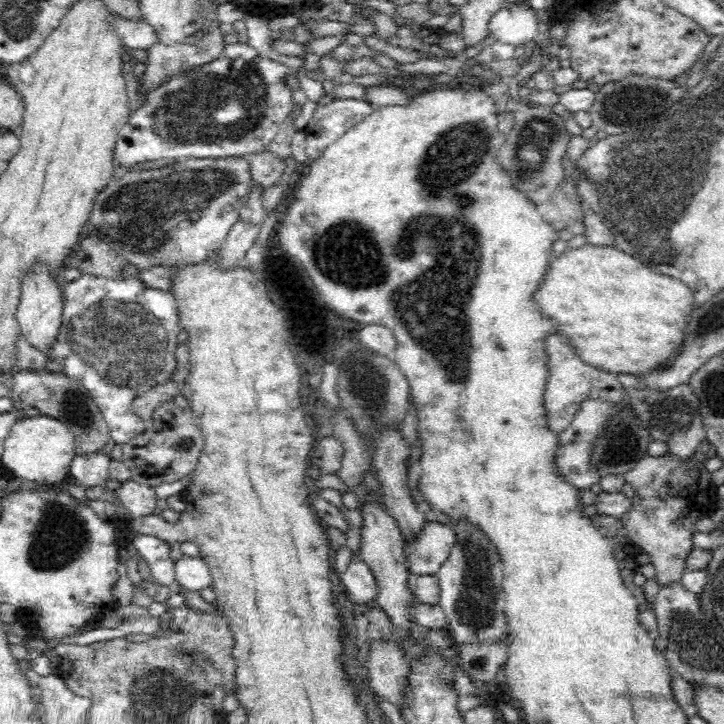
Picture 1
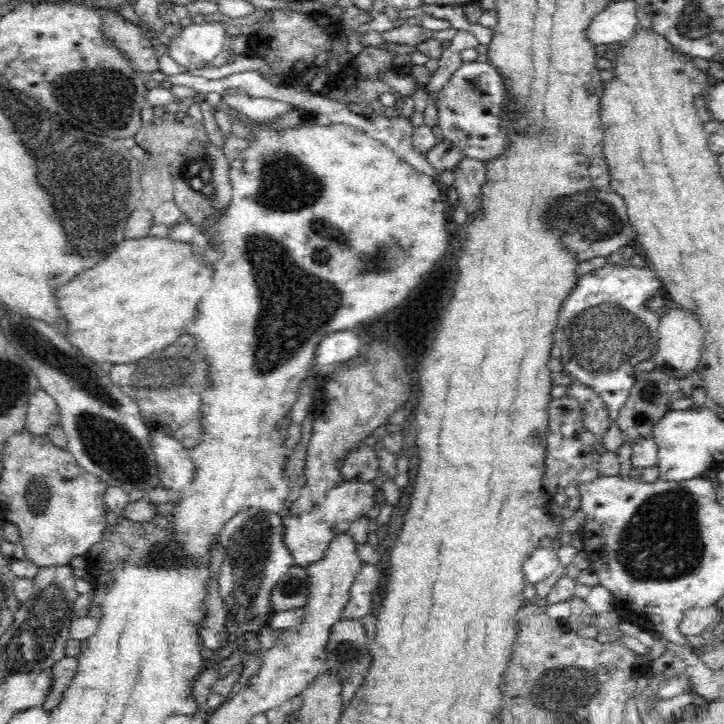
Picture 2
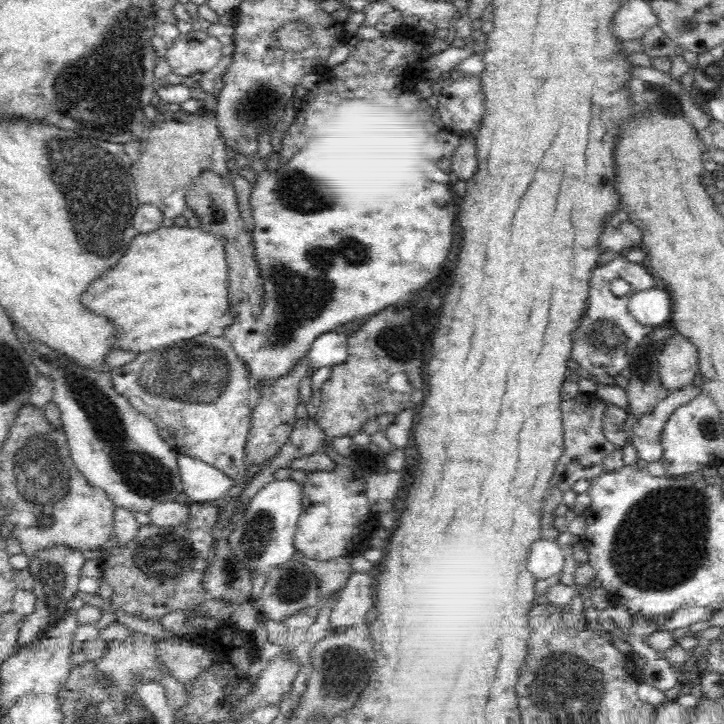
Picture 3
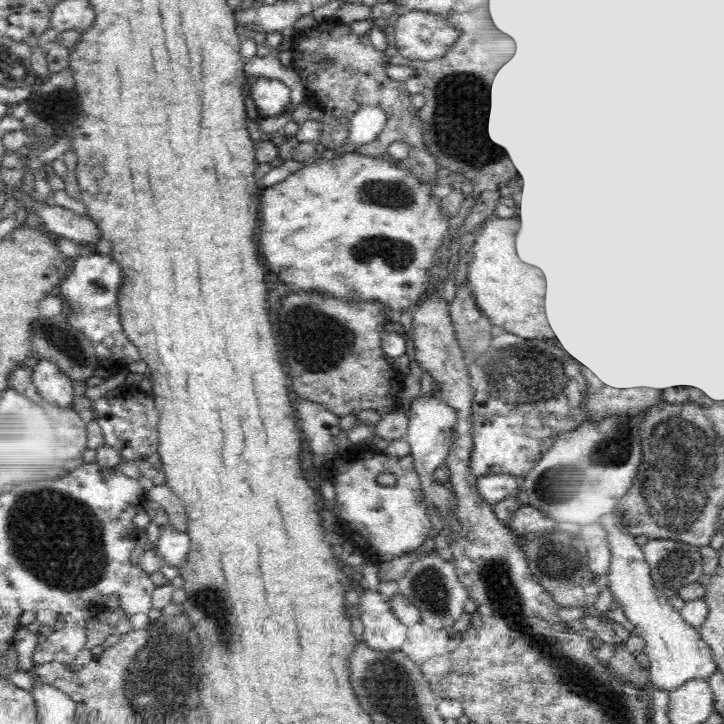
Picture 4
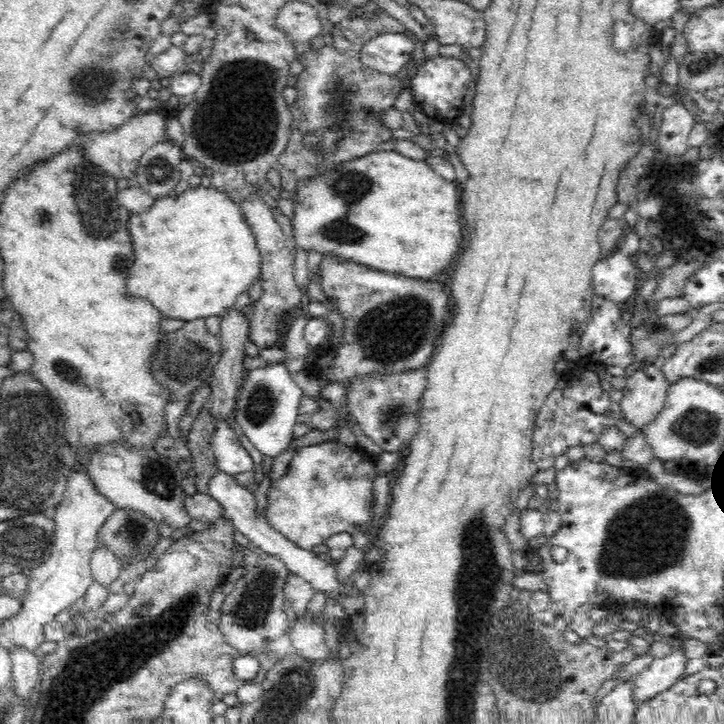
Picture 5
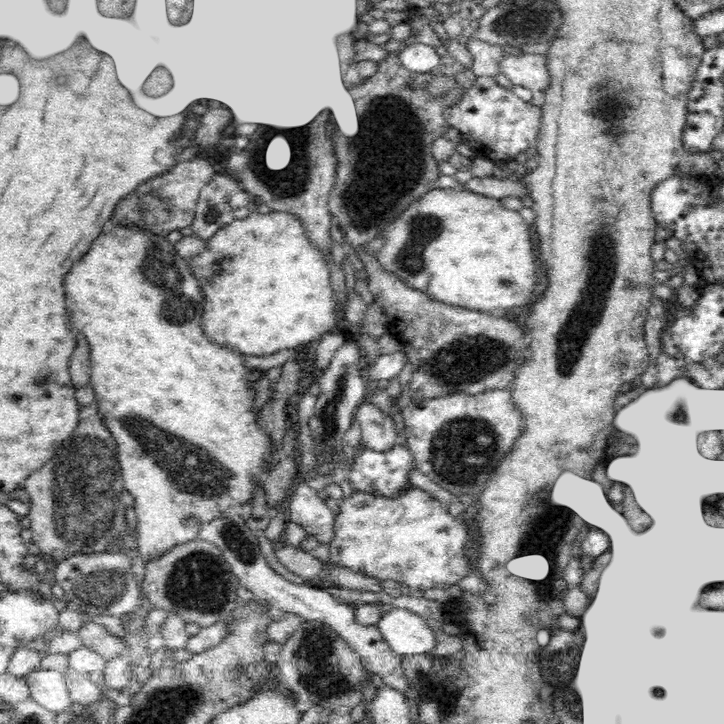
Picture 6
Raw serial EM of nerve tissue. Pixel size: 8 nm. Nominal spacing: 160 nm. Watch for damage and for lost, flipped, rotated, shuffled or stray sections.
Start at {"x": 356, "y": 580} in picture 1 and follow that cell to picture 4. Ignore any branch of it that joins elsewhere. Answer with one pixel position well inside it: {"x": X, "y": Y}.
{"x": 382, "y": 632}

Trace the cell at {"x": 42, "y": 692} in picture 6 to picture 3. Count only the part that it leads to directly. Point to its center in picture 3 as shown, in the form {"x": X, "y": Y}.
{"x": 34, "y": 718}

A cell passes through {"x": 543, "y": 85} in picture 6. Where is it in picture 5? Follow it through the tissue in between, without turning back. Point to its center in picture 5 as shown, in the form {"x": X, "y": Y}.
{"x": 457, "y": 23}

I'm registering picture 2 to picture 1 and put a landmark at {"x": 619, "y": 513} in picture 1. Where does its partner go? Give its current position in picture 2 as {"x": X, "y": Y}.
{"x": 104, "y": 513}

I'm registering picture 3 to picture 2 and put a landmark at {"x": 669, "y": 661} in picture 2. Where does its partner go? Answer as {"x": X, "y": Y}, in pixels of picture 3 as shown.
{"x": 669, "y": 661}

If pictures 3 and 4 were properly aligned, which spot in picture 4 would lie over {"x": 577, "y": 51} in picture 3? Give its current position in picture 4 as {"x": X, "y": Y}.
{"x": 146, "y": 51}

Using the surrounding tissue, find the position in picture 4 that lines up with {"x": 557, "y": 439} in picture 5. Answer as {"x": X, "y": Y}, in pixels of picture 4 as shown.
{"x": 142, "y": 442}

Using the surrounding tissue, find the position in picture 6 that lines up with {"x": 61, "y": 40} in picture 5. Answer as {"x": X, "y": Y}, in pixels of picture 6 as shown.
{"x": 111, "y": 86}

